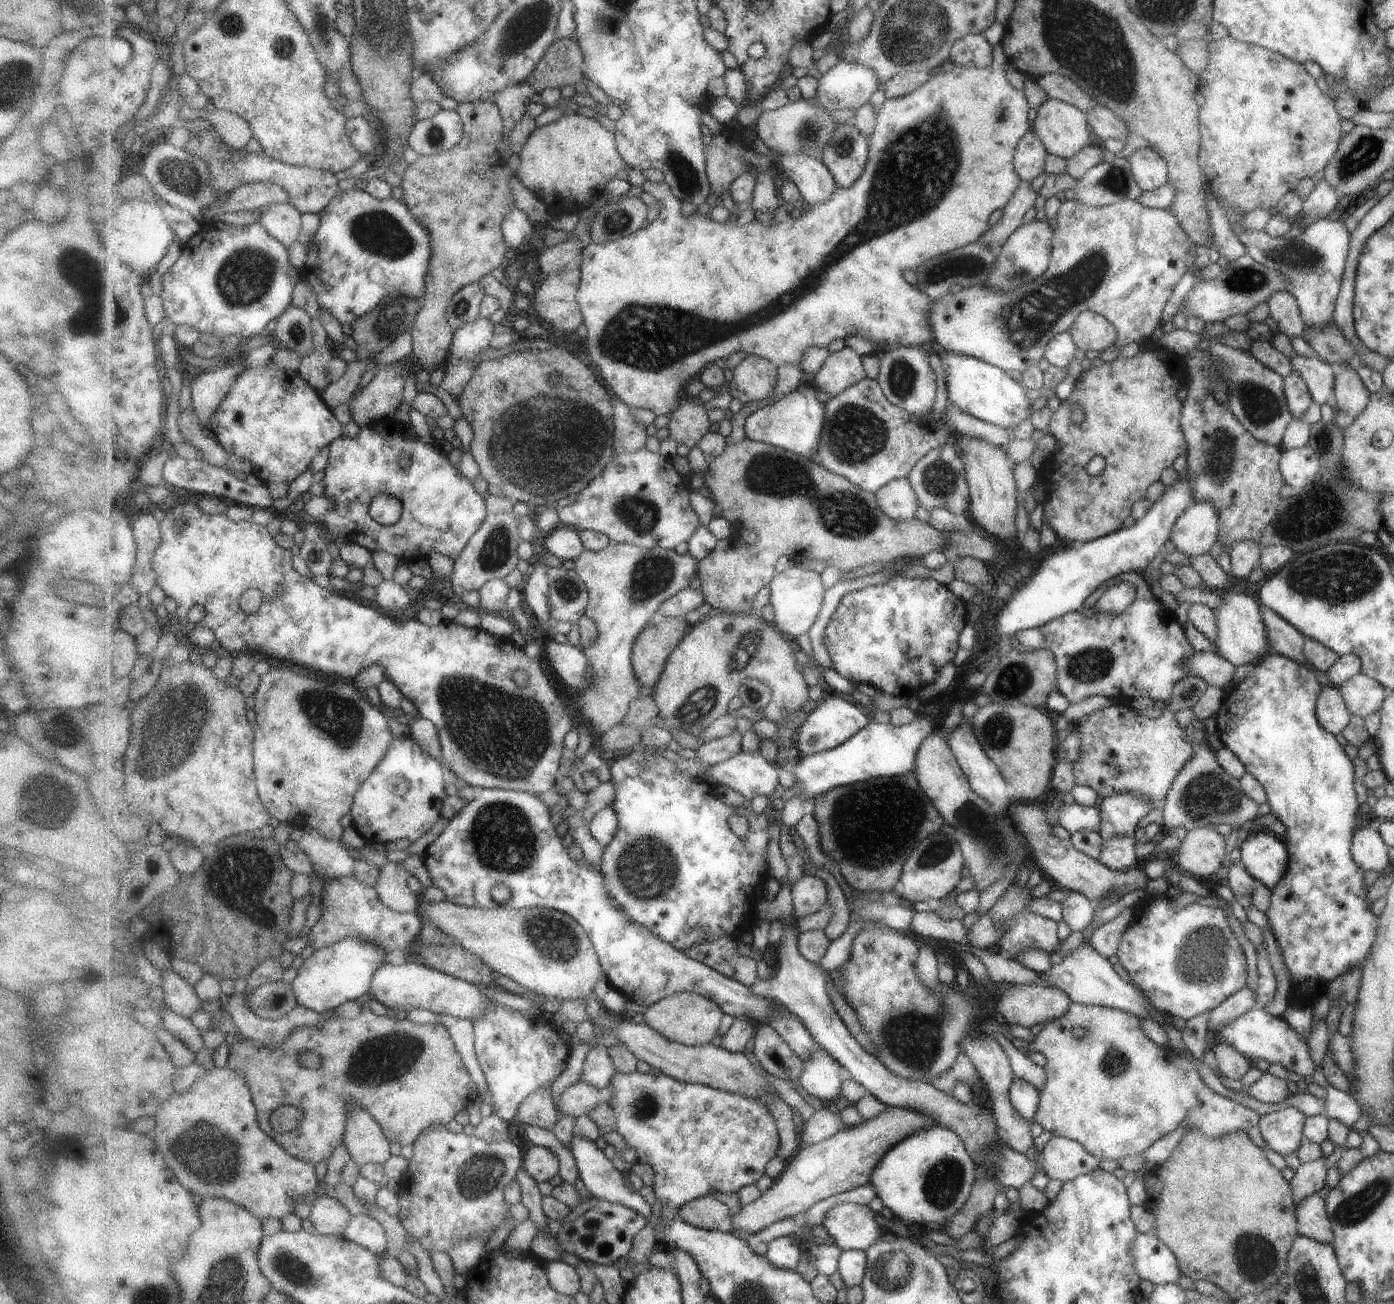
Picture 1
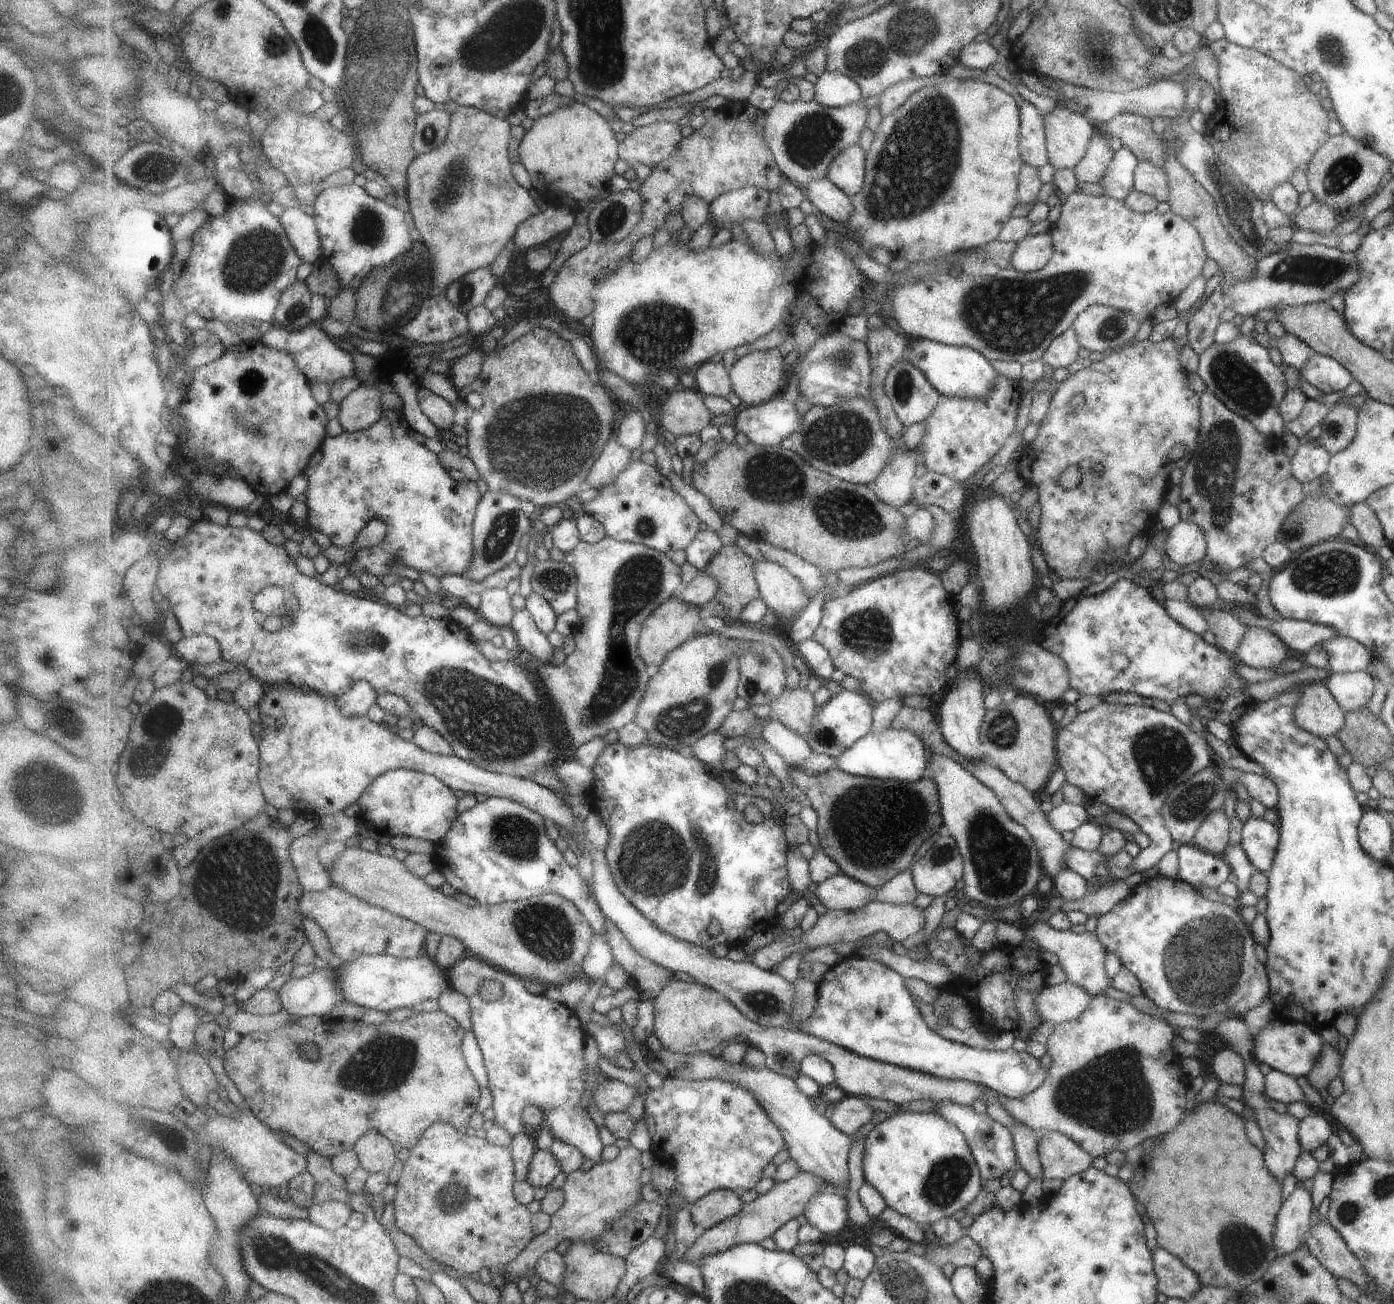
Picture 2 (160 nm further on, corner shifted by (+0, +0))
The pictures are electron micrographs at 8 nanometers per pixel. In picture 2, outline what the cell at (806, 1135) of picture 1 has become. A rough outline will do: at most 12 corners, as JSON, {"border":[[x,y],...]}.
{"border":[[848,1095],[830,1121],[852,1136],[877,1115],[865,1097]]}

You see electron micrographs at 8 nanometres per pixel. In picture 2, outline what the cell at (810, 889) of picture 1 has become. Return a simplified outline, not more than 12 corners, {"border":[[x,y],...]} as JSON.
{"border":[[845,874],[816,885],[829,911],[857,910],[876,898],[873,886]]}

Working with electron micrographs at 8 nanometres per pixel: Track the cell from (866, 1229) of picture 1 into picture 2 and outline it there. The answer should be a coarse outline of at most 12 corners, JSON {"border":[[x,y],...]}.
{"border":[[819,1191],[803,1215],[831,1236],[847,1226],[843,1195]]}

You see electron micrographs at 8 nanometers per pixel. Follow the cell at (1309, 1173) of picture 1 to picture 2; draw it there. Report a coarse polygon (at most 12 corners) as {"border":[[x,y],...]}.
{"border":[[1297,1185],[1273,1223],[1281,1256],[1303,1245],[1311,1220],[1310,1193]]}

